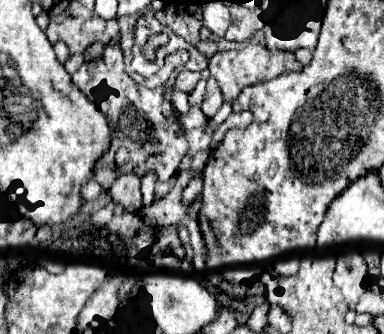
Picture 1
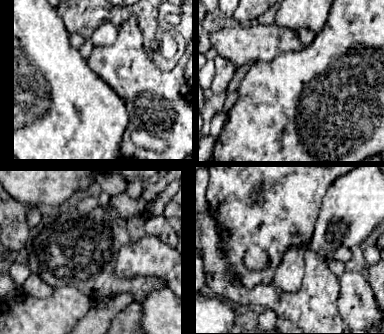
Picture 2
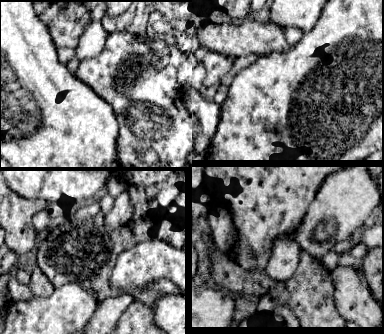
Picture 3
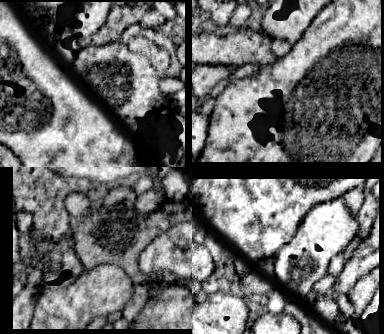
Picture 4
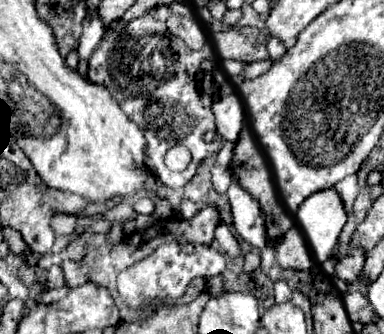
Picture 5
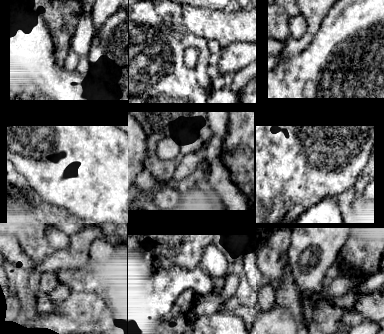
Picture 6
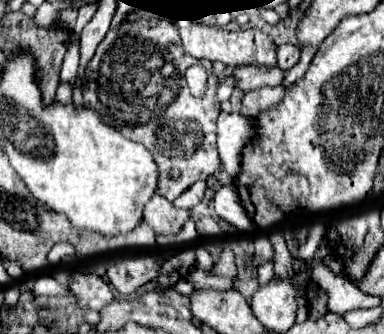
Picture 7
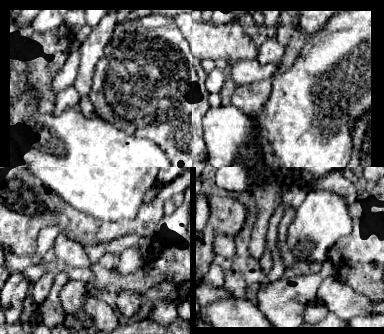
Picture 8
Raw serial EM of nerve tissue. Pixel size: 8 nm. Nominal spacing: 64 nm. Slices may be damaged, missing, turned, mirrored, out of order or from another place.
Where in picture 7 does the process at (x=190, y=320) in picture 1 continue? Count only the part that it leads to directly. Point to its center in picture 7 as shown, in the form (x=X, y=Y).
(x=229, y=313)

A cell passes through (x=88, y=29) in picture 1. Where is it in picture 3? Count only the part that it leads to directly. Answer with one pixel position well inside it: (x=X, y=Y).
(x=66, y=18)

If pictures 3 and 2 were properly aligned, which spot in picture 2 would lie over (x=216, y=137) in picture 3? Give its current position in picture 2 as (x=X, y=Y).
(x=226, y=137)

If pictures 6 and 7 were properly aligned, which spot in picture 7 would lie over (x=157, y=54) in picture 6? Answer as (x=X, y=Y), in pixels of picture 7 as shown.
(x=159, y=76)

